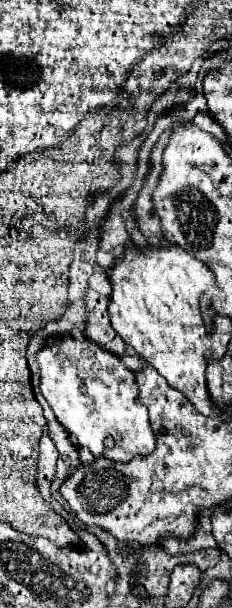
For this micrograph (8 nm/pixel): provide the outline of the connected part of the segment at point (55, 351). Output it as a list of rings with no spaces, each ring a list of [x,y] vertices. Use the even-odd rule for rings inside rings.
[[[65,336],[59,340],[45,342],[45,346],[37,352],[37,364],[41,370],[39,378],[39,390],[49,402],[51,410],[55,412],[57,420],[63,424],[63,428],[85,448],[91,450],[93,456],[109,456],[117,462],[129,462],[135,454],[149,454],[155,448],[155,434],[151,430],[151,422],[147,416],[145,406],[137,402],[137,384],[133,382],[133,372],[121,364],[121,360],[111,354],[109,350],[101,348],[99,344],[91,340],[77,340],[73,336]],[[105,436],[113,436],[115,446],[105,448],[103,440]]]

